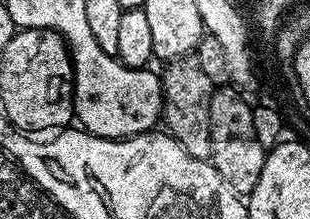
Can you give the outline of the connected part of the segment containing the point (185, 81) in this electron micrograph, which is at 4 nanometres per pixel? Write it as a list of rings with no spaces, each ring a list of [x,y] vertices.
[[[185,57],[177,59],[169,62],[165,67],[168,68],[162,71],[162,82],[164,84],[163,126],[168,126],[165,128],[178,140],[182,145],[182,149],[186,149],[186,153],[190,153],[190,157],[211,160],[212,138],[210,137],[210,105],[214,84],[210,81],[210,77],[206,77],[206,73],[202,73],[202,65],[198,65],[195,58]]]

